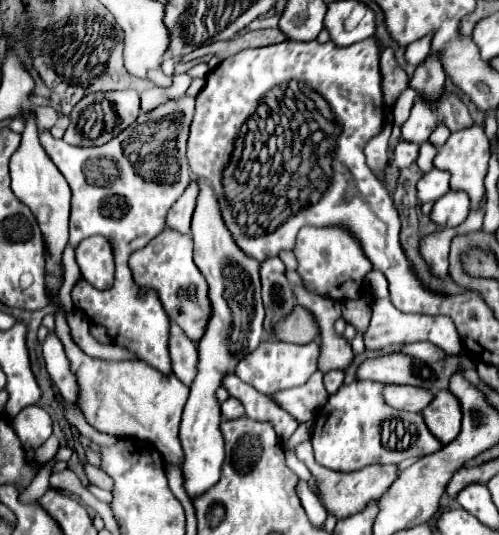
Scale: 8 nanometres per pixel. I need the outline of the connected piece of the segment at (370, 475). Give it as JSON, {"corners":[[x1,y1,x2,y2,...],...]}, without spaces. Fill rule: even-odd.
{"corners":[[304,441,300,445,296,445,296,457,310,469,312,477,314,477,314,491,318,495,318,499,322,501,324,509,334,515,336,519,344,519,344,517,350,517,350,515,356,515,360,513,368,501,374,501,378,499,390,485,392,481,398,477,398,471,396,471,396,465,368,465,360,471,352,471,352,473,332,473,320,465,316,465,316,461,312,459,312,447,310,447,310,441]]}

